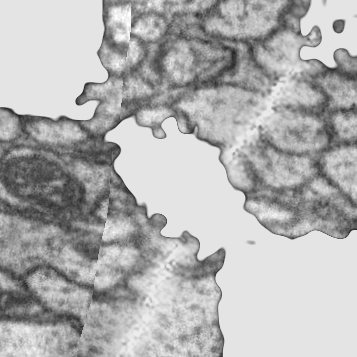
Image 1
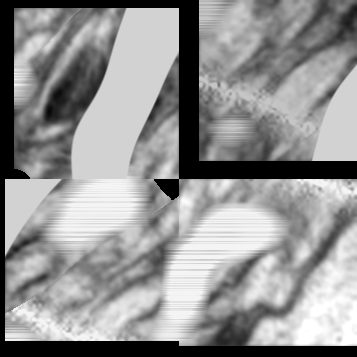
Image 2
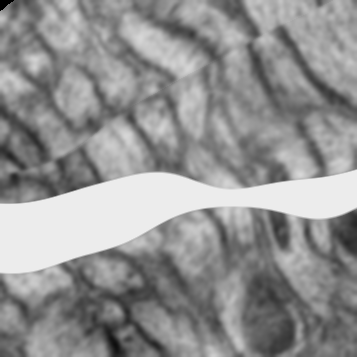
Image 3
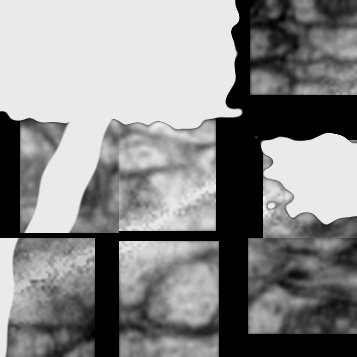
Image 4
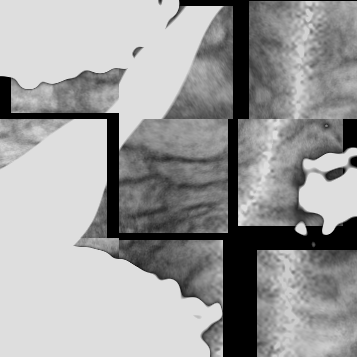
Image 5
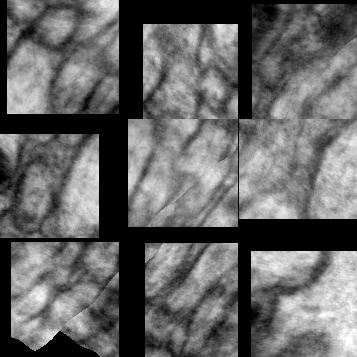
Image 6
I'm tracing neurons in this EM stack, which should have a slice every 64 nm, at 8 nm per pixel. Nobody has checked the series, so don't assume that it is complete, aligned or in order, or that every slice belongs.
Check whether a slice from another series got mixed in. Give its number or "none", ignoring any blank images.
none

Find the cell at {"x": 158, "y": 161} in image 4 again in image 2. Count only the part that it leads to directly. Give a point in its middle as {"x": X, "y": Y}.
{"x": 33, "y": 260}

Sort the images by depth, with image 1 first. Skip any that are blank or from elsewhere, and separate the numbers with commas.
1, 3, 2, 5, 6, 4

